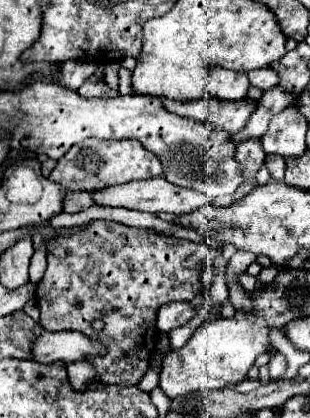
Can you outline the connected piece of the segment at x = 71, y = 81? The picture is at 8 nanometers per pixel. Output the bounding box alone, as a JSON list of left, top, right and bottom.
[60,61,96,89]

